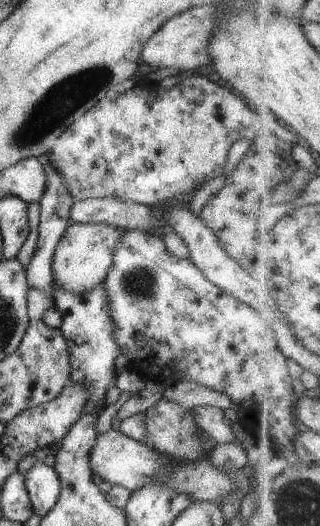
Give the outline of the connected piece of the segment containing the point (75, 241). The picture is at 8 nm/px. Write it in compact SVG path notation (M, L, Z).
M90 223L72 224L62 232L54 248L51 259L51 276L54 284L64 288L66 292L82 294L98 286L106 278L106 272L110 268L110 262L116 252L116 244L126 229L110 224Z

